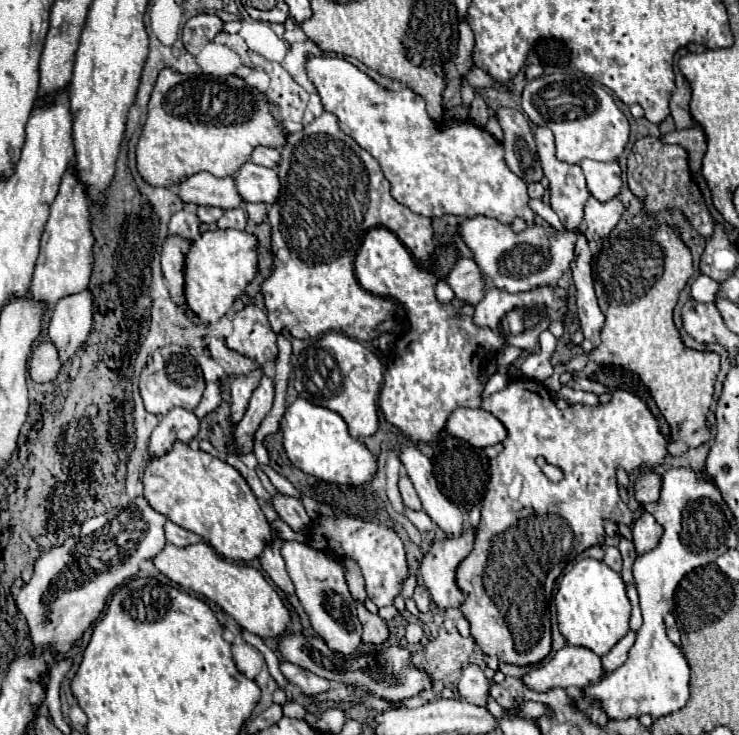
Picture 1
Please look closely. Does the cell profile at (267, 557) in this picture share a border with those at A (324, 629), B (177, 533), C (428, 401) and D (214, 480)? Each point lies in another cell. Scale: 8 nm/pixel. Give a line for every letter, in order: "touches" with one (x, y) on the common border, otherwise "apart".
A: touches (286, 568)
B: apart
C: apart
D: touches (265, 547)

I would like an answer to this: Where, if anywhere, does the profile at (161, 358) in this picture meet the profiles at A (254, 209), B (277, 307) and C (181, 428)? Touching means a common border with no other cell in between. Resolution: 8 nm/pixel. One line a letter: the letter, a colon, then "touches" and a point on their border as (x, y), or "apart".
A: apart
B: apart
C: touches (177, 406)

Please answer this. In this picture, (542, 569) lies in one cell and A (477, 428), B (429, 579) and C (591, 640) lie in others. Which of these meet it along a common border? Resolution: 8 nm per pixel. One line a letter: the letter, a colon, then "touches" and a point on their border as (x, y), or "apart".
A: touches (498, 419)
B: touches (456, 571)
C: touches (560, 575)

